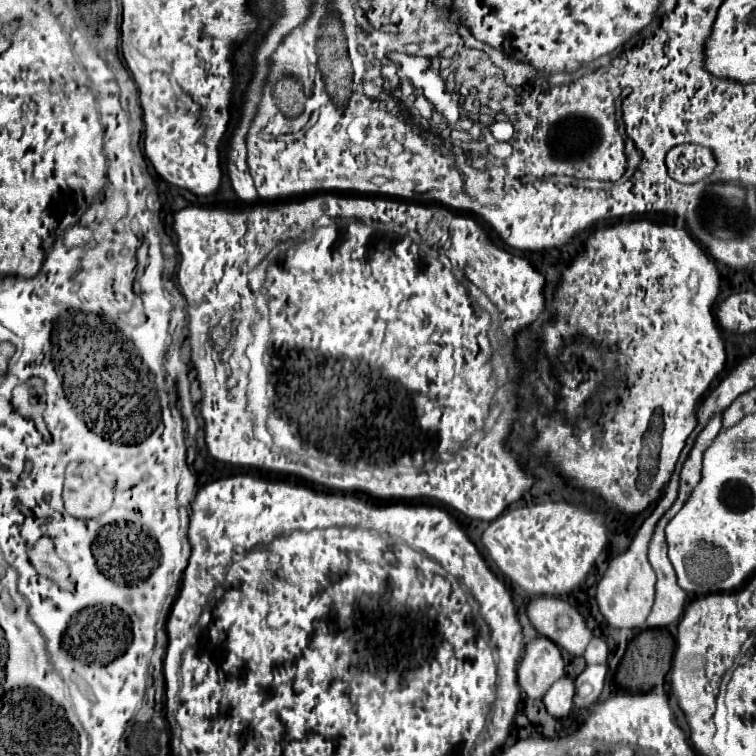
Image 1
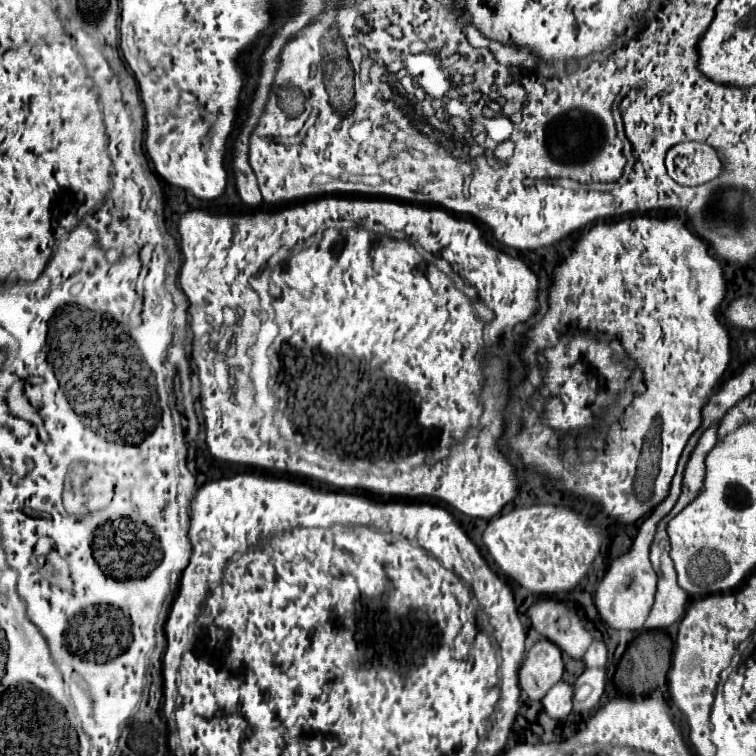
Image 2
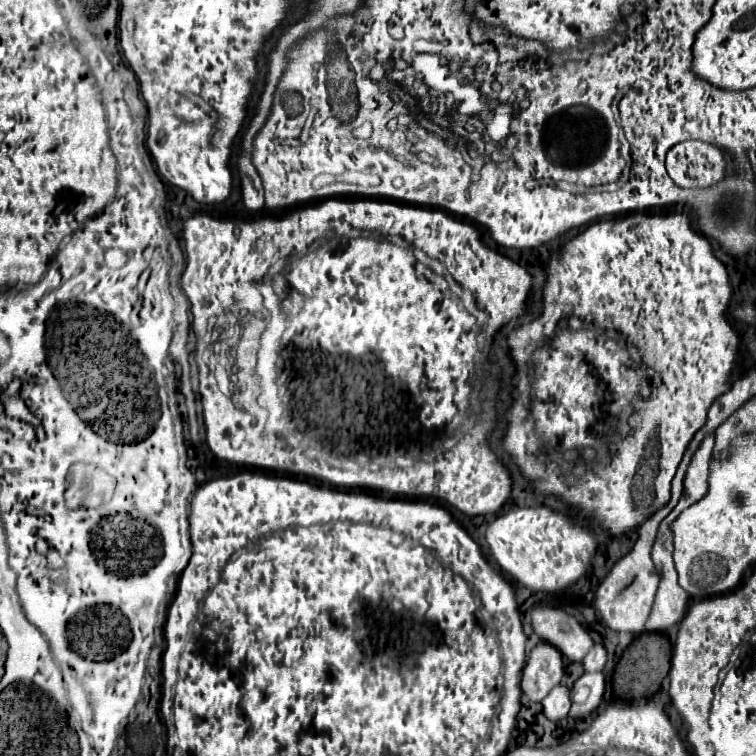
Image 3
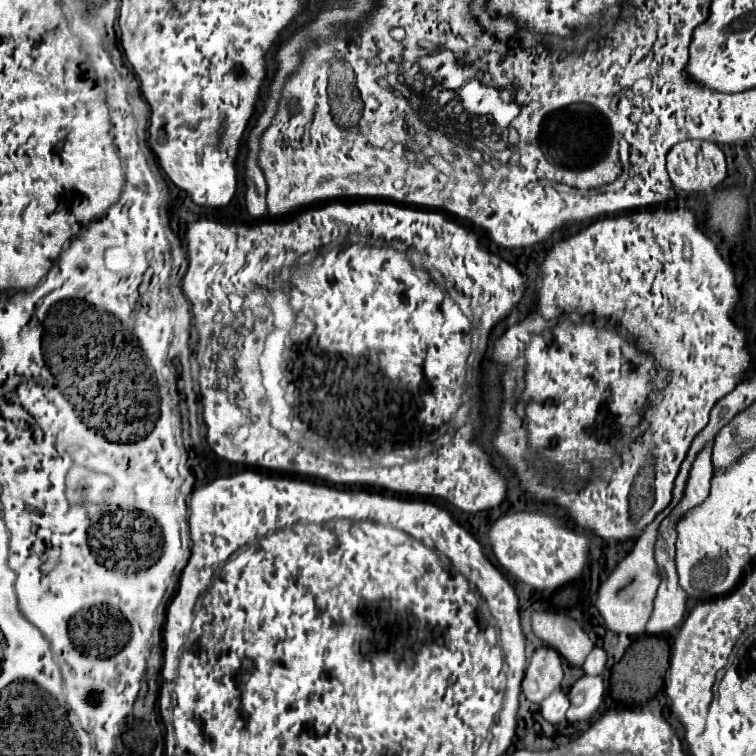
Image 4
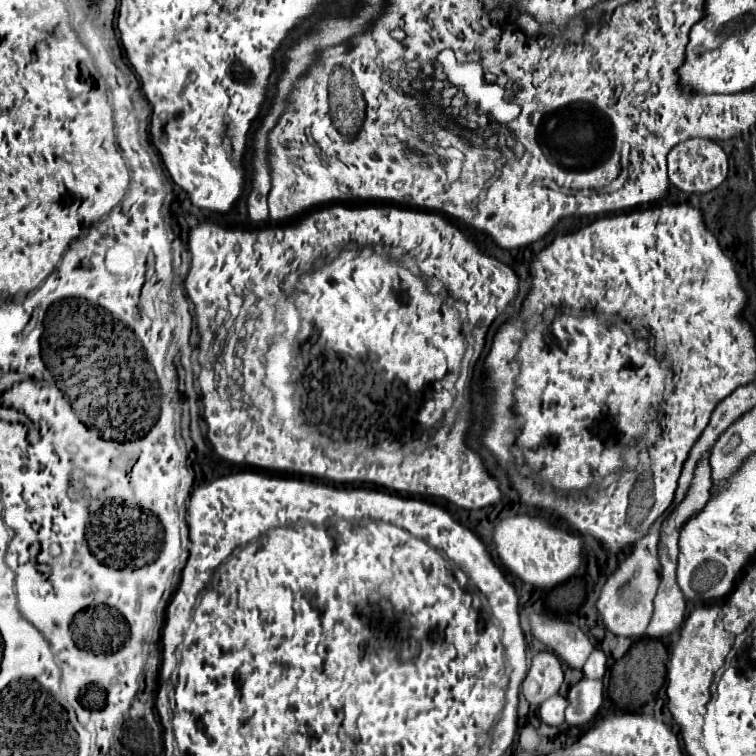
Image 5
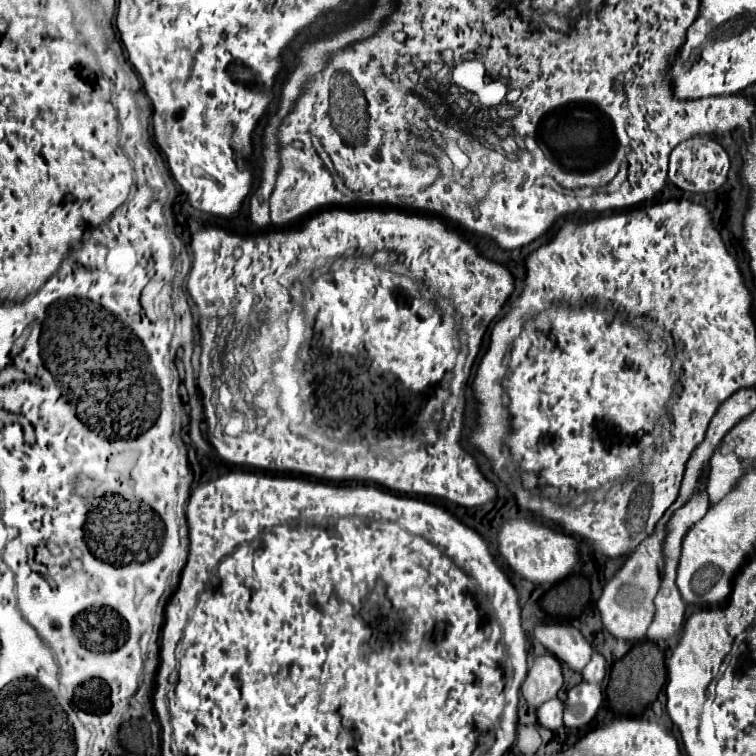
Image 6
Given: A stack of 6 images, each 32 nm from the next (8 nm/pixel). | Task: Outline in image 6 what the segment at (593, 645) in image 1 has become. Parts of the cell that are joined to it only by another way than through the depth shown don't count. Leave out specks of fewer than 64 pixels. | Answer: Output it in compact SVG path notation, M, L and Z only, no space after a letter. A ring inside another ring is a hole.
M594 652L592 658L590 658L590 662L584 666L582 676L588 682L602 682L604 672L606 672L606 660L604 660L604 656L600 652Z

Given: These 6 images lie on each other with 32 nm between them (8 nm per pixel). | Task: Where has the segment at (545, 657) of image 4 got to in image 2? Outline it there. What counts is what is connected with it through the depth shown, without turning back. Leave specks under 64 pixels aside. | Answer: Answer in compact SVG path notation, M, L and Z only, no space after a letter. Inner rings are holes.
M542 638L526 652L520 668L520 688L532 700L542 700L544 694L562 678L562 674L564 662L560 648Z

